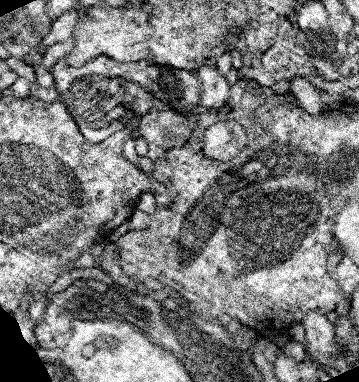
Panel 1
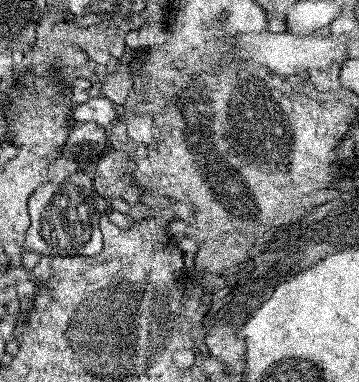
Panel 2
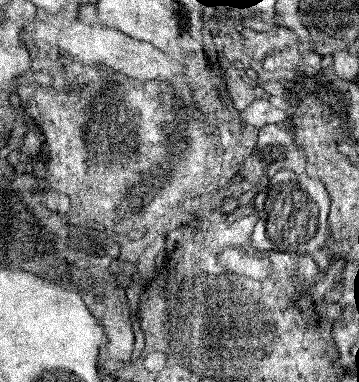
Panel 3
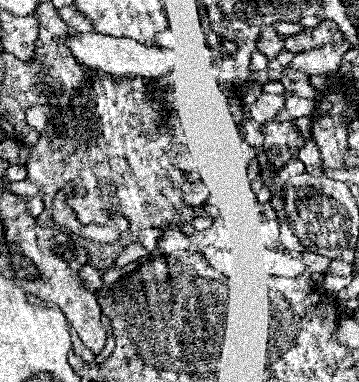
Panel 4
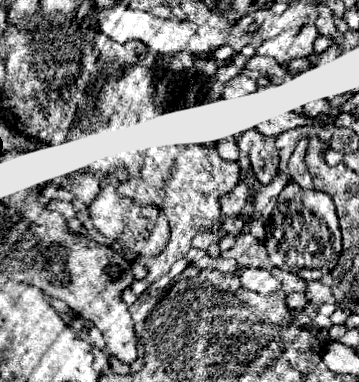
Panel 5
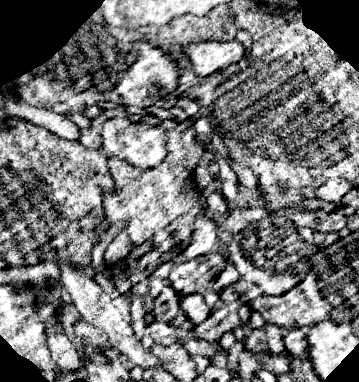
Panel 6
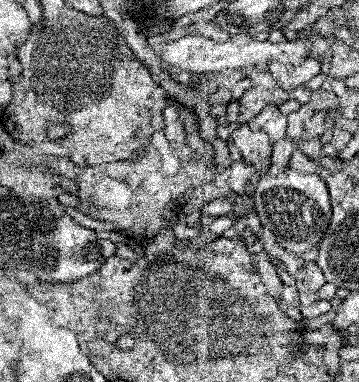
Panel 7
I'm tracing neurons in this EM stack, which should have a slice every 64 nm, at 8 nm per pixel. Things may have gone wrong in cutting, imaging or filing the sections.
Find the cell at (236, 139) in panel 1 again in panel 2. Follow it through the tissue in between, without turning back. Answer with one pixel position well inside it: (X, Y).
(140, 129)

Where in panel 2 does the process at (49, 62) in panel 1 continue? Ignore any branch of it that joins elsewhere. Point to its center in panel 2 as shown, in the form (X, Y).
(12, 251)

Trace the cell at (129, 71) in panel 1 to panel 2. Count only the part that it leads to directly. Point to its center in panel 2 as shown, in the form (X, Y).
(58, 170)

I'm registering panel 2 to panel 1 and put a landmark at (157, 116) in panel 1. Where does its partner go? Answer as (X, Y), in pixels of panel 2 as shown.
(100, 175)

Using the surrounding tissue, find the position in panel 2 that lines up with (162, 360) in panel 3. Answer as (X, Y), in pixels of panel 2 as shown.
(176, 356)

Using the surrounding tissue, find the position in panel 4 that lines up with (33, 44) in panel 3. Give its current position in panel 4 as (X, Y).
(9, 54)

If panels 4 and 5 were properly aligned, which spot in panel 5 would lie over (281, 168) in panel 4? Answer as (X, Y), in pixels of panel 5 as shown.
(270, 182)

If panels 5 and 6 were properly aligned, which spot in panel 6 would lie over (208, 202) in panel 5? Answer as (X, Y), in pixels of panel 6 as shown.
(183, 209)

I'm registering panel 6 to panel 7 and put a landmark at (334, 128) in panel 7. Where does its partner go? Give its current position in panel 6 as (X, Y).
(247, 342)

